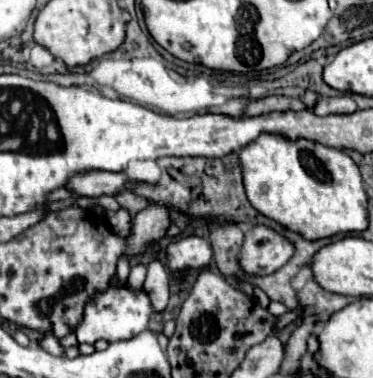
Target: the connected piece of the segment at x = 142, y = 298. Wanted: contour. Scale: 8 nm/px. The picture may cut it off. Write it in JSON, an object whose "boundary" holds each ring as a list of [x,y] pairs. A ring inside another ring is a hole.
{"boundary":[[[112,282],[108,286],[108,290],[96,292],[86,302],[82,320],[78,322],[78,326],[74,330],[76,330],[76,336],[78,336],[80,344],[82,342],[94,344],[96,340],[106,340],[106,342],[130,340],[130,338],[134,338],[136,334],[140,334],[140,332],[144,332],[148,328],[152,312],[154,312],[154,306],[152,306],[150,296],[148,296],[148,292],[144,288],[142,290],[134,290],[128,284]]]}

